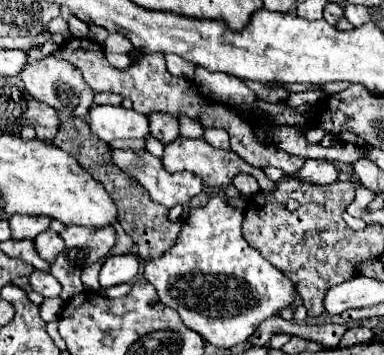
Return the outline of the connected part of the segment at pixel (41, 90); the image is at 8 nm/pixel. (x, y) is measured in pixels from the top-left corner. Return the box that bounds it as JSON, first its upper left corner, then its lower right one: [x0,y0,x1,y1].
[20,57,94,119]

